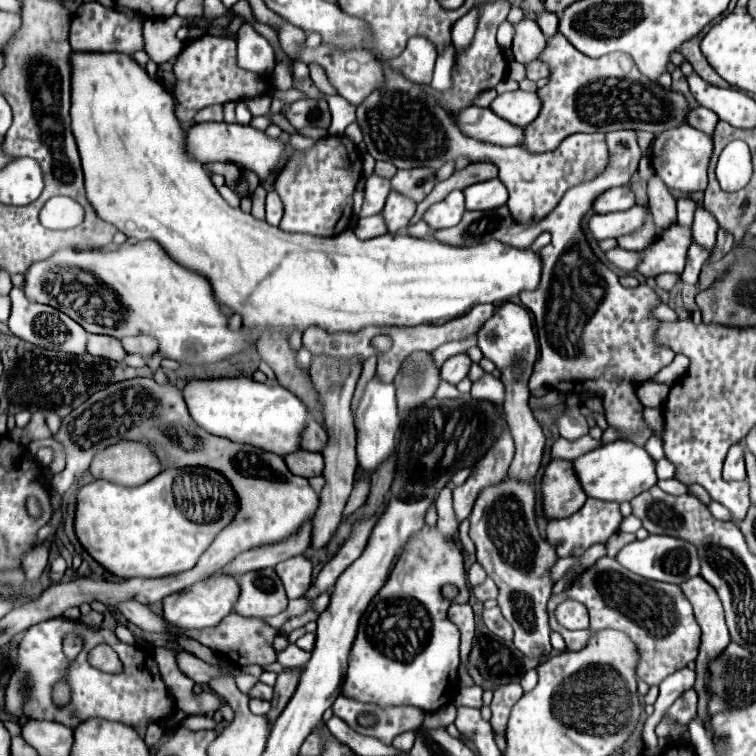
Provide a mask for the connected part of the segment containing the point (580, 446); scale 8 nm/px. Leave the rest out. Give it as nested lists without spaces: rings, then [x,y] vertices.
[[[583,436],[581,440],[565,440],[565,438],[557,438],[555,444],[551,446],[551,458],[553,460],[575,460],[579,456],[583,456],[589,450],[595,450],[597,446],[601,446],[599,440],[593,440],[591,436]]]

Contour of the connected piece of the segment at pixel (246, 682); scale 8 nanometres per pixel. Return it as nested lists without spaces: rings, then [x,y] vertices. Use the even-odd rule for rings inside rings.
[[[240,674],[235,678],[236,685],[244,694],[248,695],[249,690],[259,681],[250,674]]]

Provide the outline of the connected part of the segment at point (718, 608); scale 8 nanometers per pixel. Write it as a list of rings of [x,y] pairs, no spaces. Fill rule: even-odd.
[[[695,576],[695,578],[687,580],[687,582],[683,582],[683,584],[681,584],[681,590],[683,590],[683,594],[689,598],[689,602],[691,602],[691,606],[693,606],[693,612],[695,612],[695,620],[697,620],[697,624],[699,624],[699,628],[701,628],[699,656],[697,656],[697,660],[695,660],[695,664],[697,664],[697,666],[695,666],[695,672],[697,672],[695,692],[697,692],[697,696],[699,696],[699,706],[697,706],[699,716],[697,716],[697,718],[703,722],[707,734],[711,736],[711,740],[713,740],[713,748],[715,748],[717,752],[721,752],[721,748],[725,748],[725,744],[721,744],[721,740],[717,740],[713,728],[709,728],[709,714],[707,714],[707,704],[709,704],[709,696],[707,696],[707,692],[709,692],[709,660],[711,660],[713,656],[717,656],[717,652],[723,652],[723,650],[729,646],[731,638],[729,638],[729,630],[727,630],[727,626],[725,626],[721,600],[719,600],[715,588],[709,586],[709,582],[707,582],[705,578]]]

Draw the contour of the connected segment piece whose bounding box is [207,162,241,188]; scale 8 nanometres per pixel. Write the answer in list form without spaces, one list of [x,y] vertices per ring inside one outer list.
[[[213,162],[213,164],[207,166],[207,170],[209,170],[211,174],[221,174],[221,176],[225,178],[225,182],[227,182],[229,188],[235,188],[237,178],[241,176],[241,168],[237,168],[237,166],[231,164],[231,162]]]

